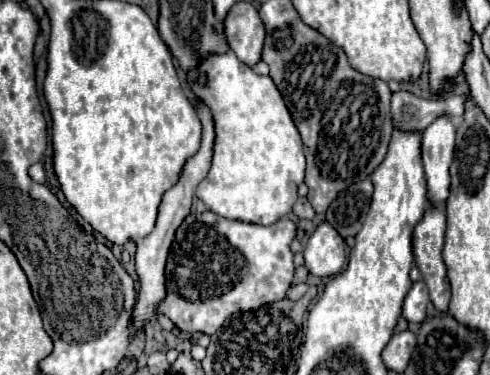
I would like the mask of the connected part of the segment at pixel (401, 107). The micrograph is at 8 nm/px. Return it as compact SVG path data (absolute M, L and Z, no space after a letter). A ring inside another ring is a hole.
M406 90L392 94L392 116L394 124L402 130L424 130L438 116L462 116L464 102L470 94L454 94L444 100L424 100Z

